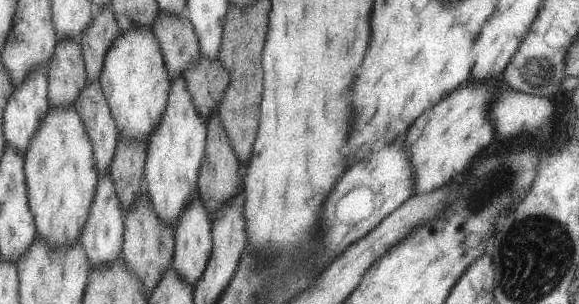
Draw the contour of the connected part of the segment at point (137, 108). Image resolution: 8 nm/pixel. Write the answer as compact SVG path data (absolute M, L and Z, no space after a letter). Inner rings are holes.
M141 25L127 29L125 33L120 31L119 37L115 37L115 41L103 57L98 81L109 105L111 117L115 121L118 135L147 144L153 129L157 129L161 121L161 113L165 111L167 89L170 85L159 41L151 28Z

